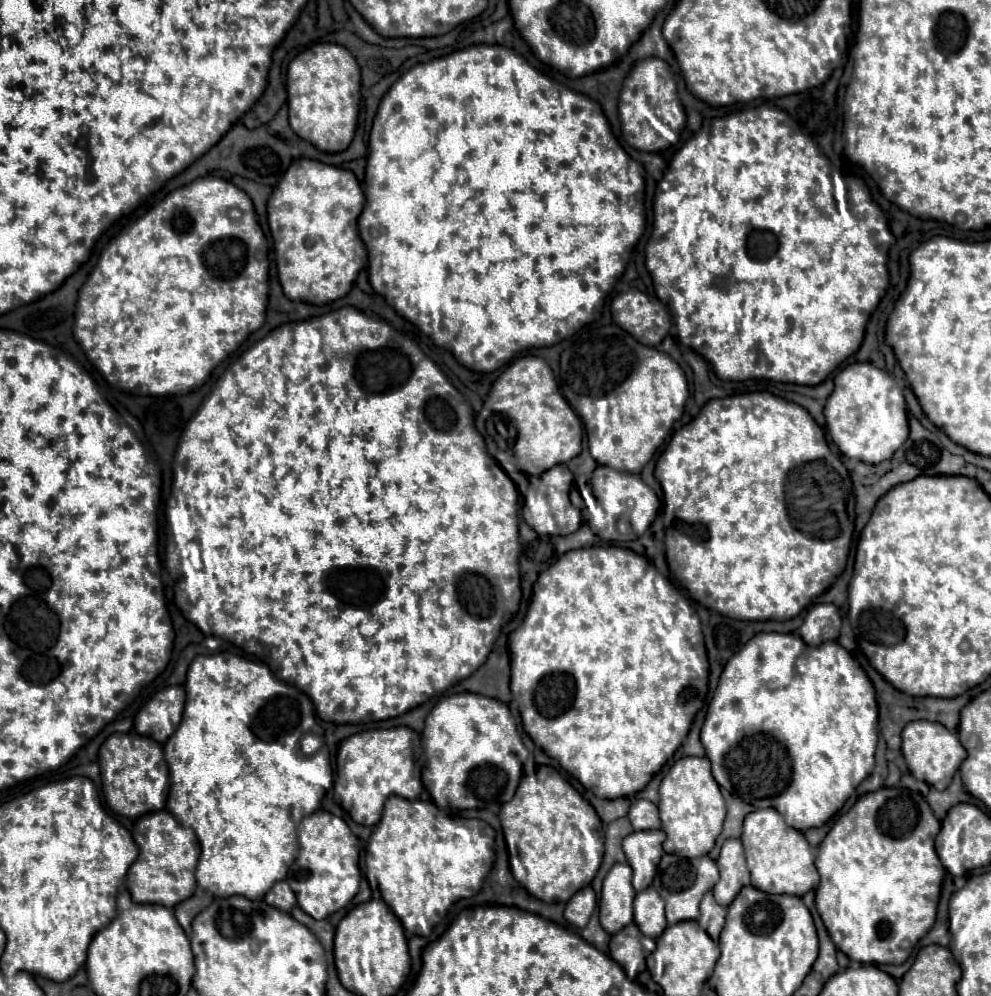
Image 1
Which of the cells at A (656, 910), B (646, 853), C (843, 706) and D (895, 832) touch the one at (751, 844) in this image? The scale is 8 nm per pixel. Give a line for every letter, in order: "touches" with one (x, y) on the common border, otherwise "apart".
A: apart
B: apart
C: touches (782, 817)
D: touches (816, 868)

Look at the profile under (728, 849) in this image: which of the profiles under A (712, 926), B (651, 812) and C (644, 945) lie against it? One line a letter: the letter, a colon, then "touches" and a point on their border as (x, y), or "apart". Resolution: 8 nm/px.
A: touches (717, 900)
B: apart
C: apart

